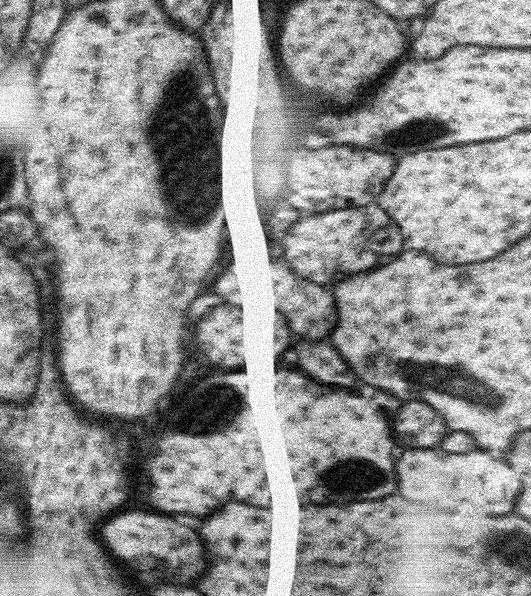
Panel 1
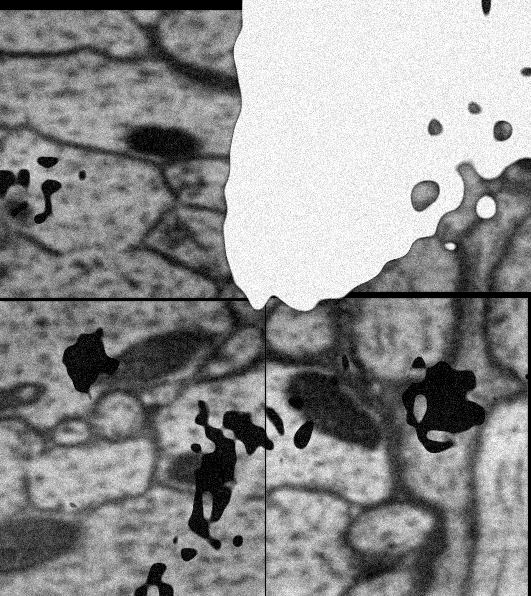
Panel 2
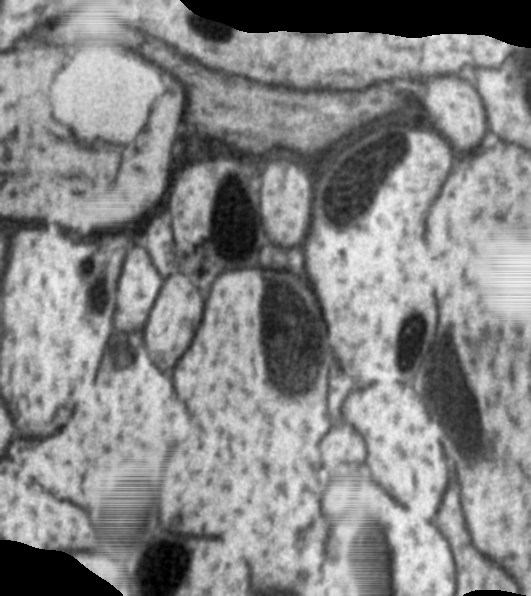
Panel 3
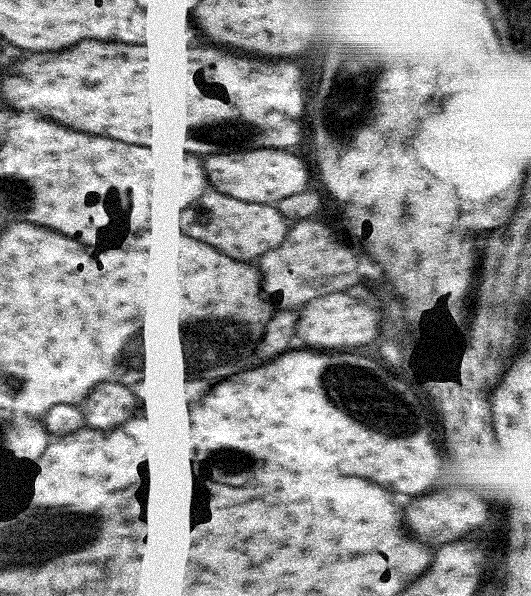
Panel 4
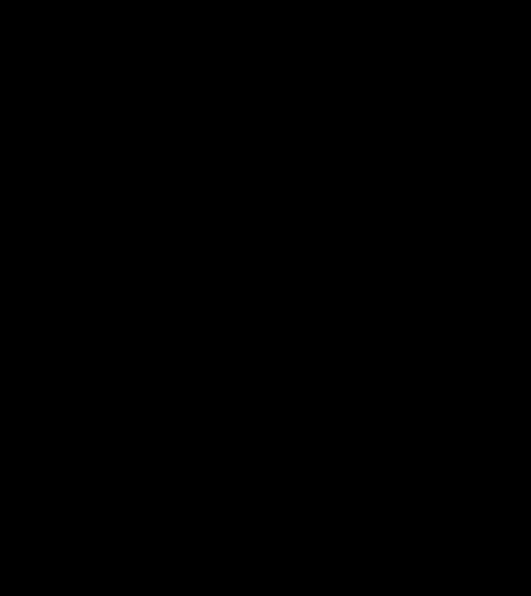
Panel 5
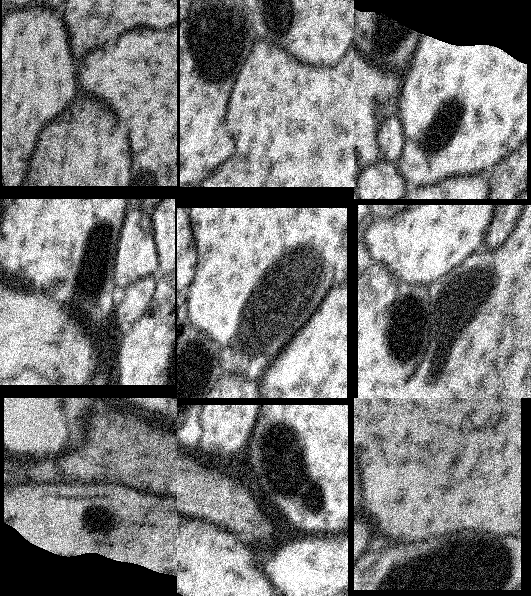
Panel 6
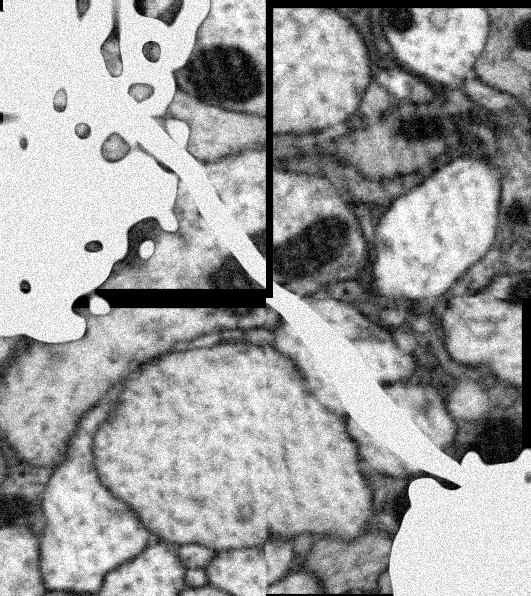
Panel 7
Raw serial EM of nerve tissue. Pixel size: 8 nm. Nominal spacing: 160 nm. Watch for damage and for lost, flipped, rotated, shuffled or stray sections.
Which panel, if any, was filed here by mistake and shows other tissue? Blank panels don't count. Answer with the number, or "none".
7

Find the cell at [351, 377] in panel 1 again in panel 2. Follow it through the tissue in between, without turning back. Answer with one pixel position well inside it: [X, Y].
[246, 345]

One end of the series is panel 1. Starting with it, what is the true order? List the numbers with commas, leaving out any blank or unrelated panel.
1, 2, 4, 3, 6

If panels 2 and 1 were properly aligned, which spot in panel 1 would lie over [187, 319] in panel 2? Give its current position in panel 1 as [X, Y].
[353, 318]

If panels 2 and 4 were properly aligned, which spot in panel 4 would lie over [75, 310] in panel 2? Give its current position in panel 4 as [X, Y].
[65, 309]

